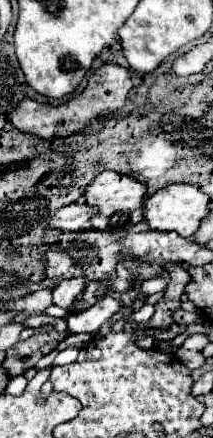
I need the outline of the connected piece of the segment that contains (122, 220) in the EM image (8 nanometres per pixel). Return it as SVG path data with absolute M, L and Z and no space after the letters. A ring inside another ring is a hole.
M104 170L94 178L94 182L86 188L86 202L90 206L98 206L98 214L90 220L94 230L106 232L128 232L132 226L144 220L144 200L146 200L146 186L140 184L136 178L118 174L112 170Z

